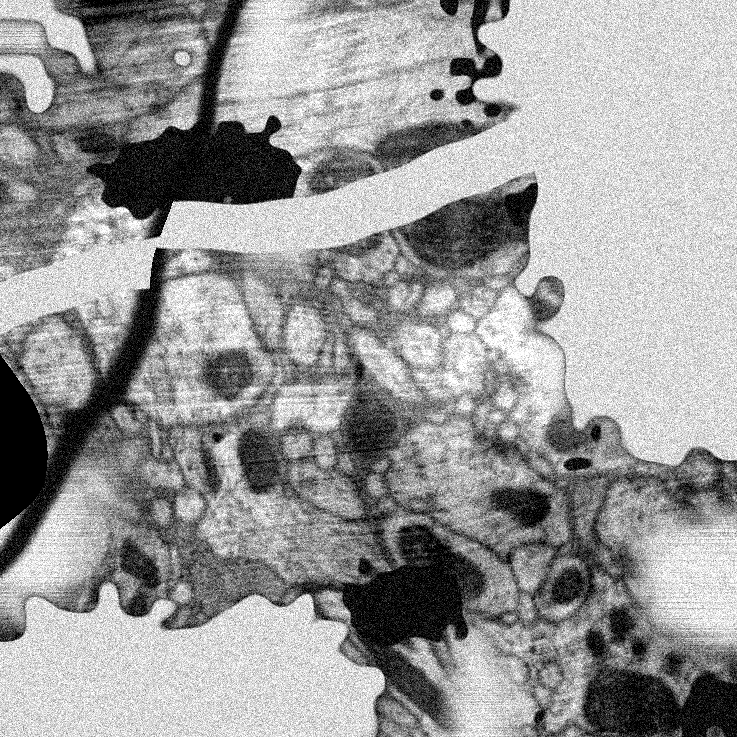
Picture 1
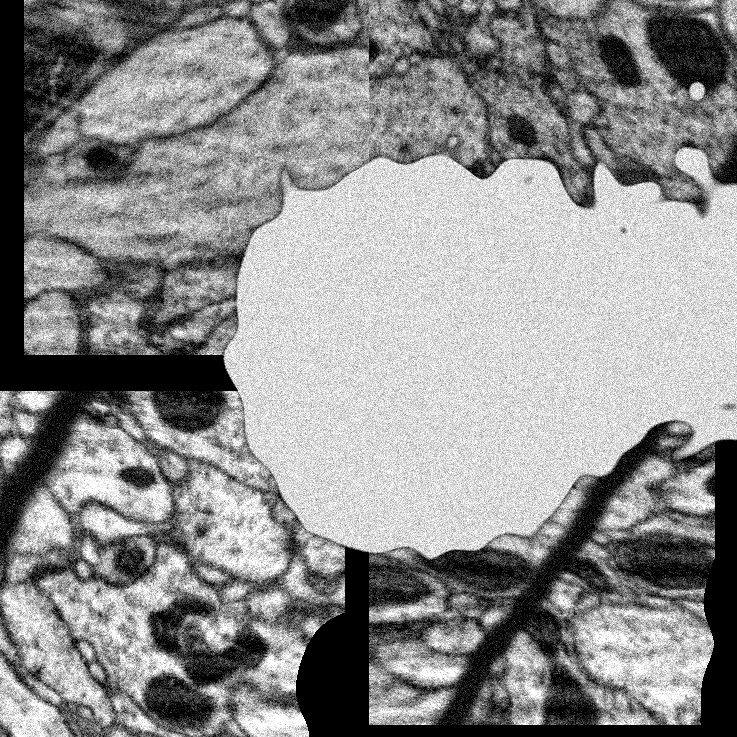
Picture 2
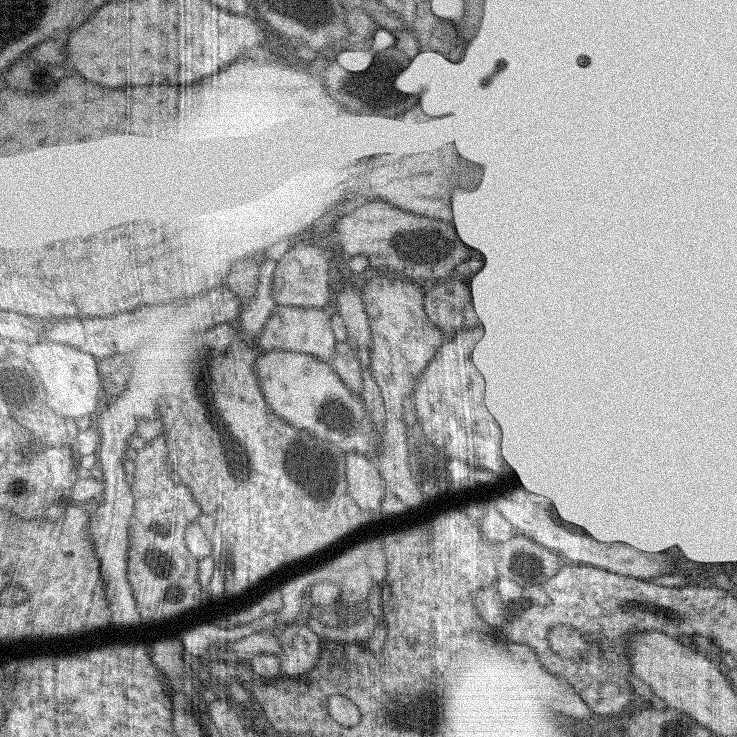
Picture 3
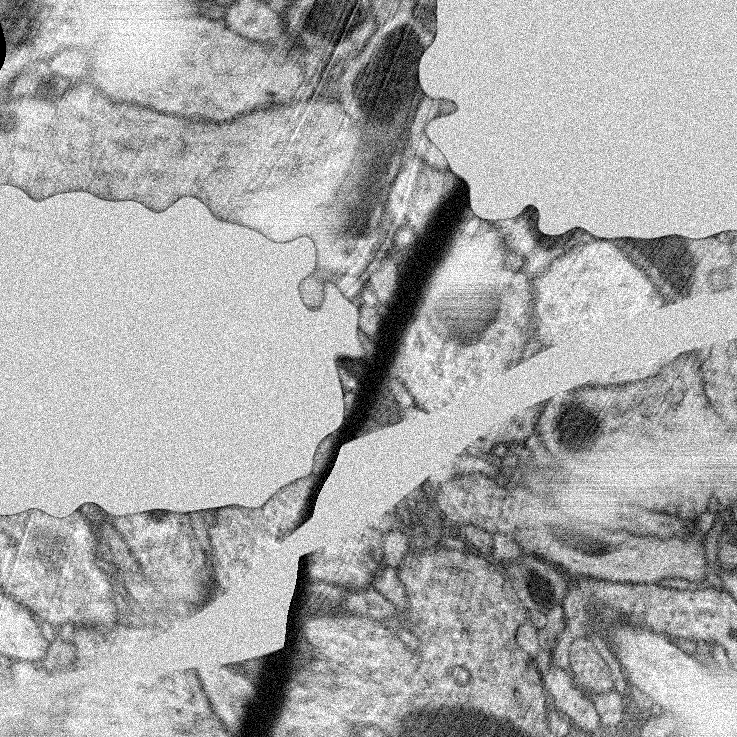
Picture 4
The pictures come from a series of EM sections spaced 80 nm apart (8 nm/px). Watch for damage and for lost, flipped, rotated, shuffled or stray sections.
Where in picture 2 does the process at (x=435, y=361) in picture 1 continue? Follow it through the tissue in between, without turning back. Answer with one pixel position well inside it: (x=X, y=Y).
(x=433, y=669)

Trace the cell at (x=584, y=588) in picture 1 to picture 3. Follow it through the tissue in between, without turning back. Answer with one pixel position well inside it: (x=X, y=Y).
(x=526, y=562)

